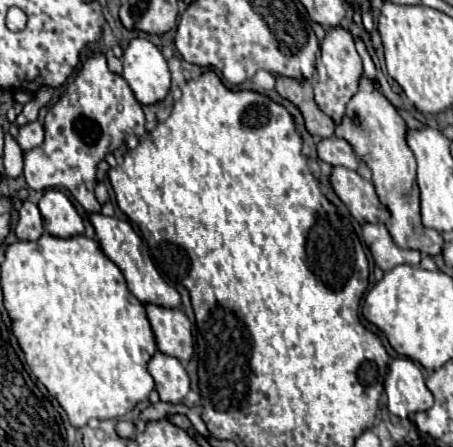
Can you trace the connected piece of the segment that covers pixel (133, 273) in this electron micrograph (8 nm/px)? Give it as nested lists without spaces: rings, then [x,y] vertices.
[[[88,213],[88,219],[94,225],[96,239],[98,239],[98,245],[102,249],[102,253],[120,267],[120,271],[126,277],[128,289],[132,291],[132,295],[138,301],[154,303],[154,305],[162,305],[162,307],[180,307],[178,291],[174,287],[170,287],[160,277],[158,269],[152,265],[152,259],[142,249],[142,239],[136,235],[136,231],[132,229],[132,225],[128,221],[122,221],[122,219],[116,219],[116,217],[106,217],[102,213]]]

